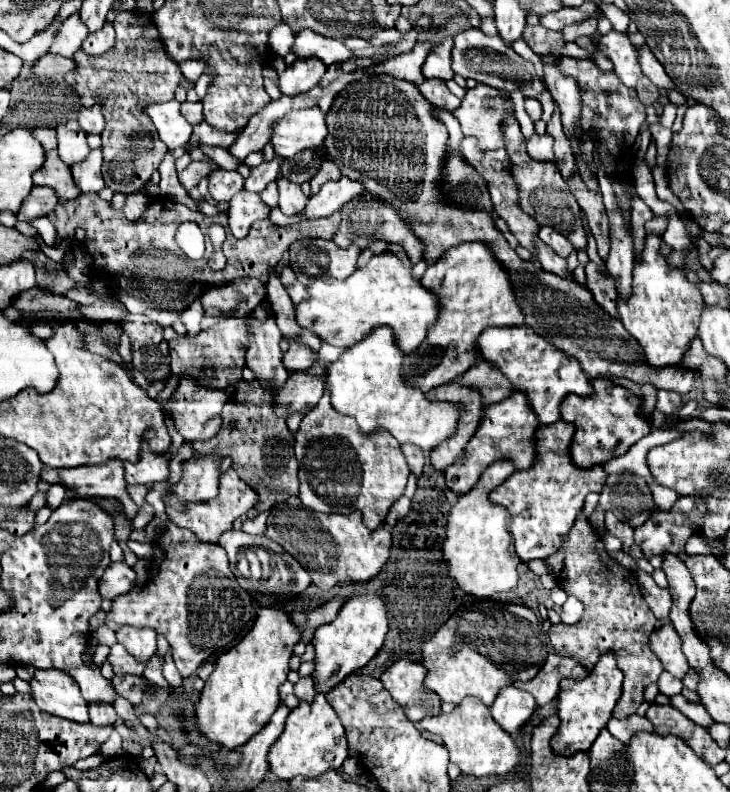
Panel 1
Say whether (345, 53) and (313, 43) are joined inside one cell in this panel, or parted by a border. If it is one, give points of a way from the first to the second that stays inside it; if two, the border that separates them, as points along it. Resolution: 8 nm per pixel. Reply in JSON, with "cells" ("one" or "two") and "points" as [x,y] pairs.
{"cells":"one","points":[[329,51]]}

